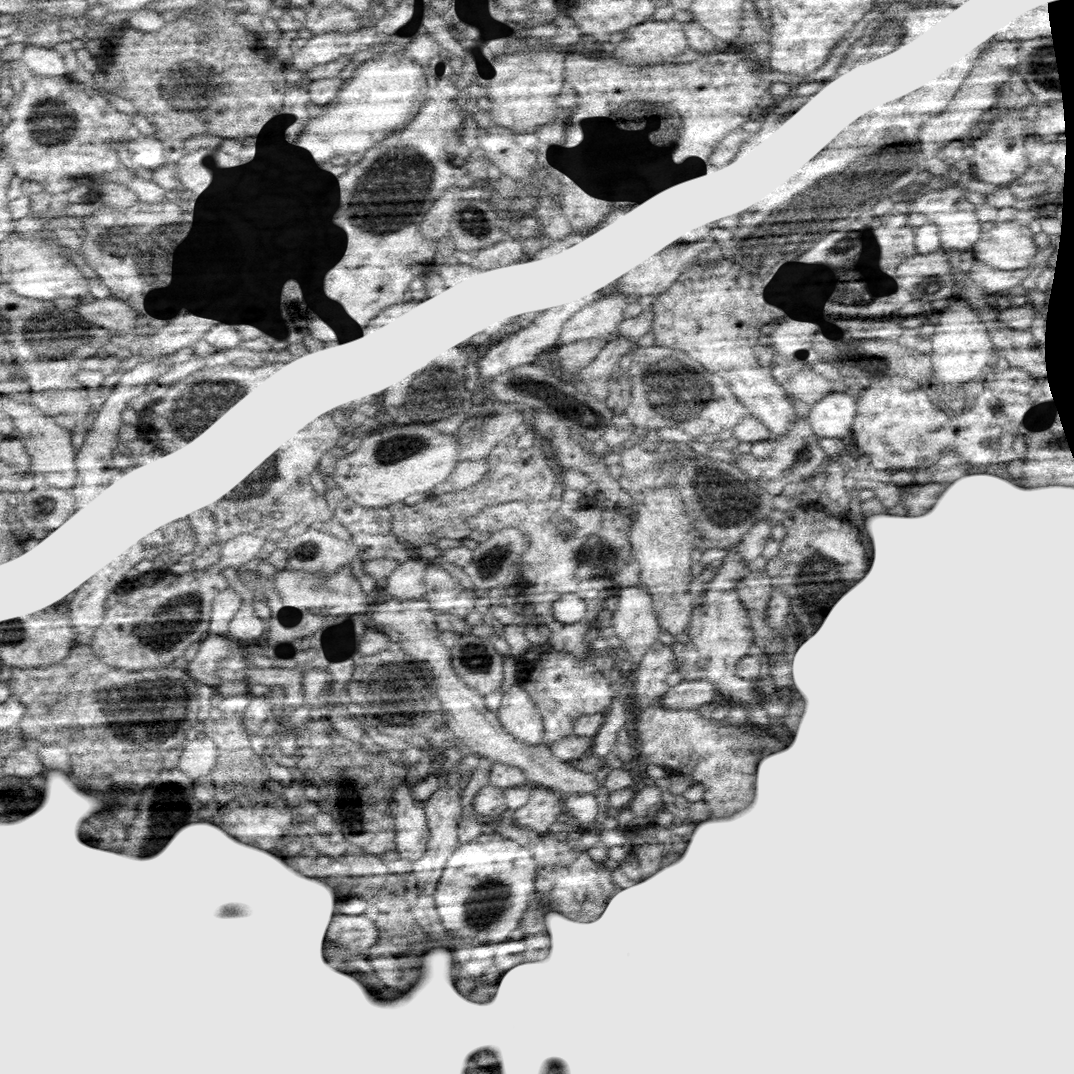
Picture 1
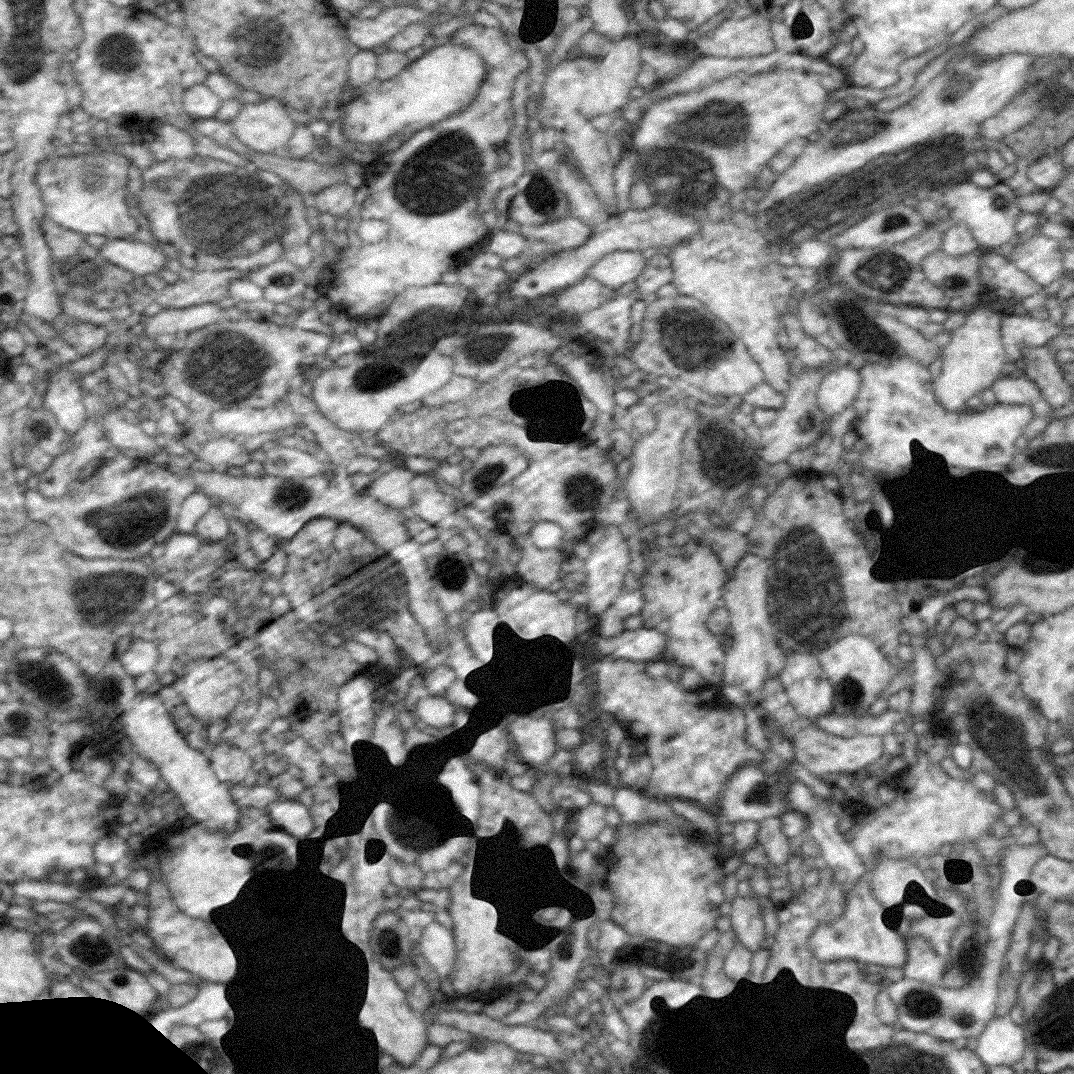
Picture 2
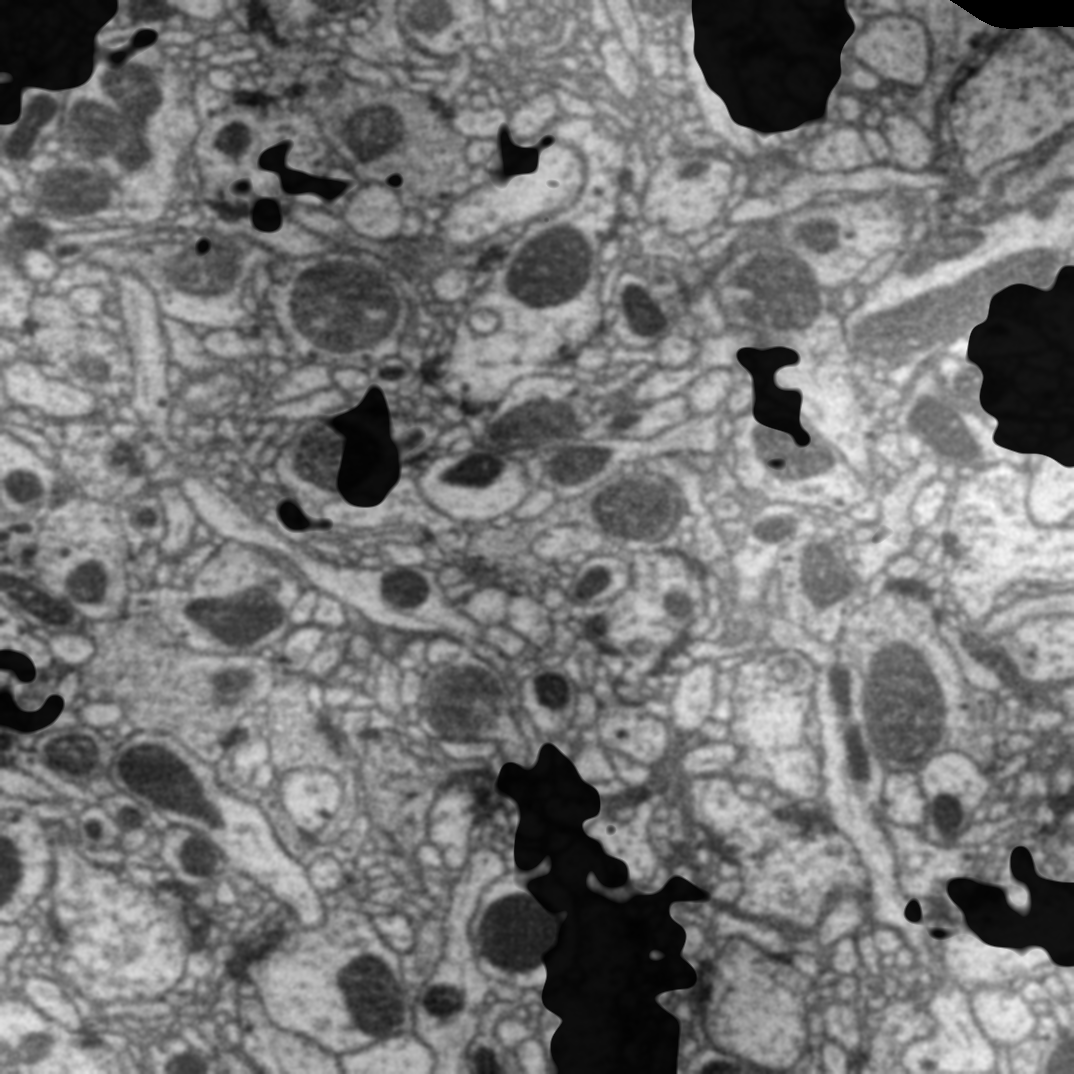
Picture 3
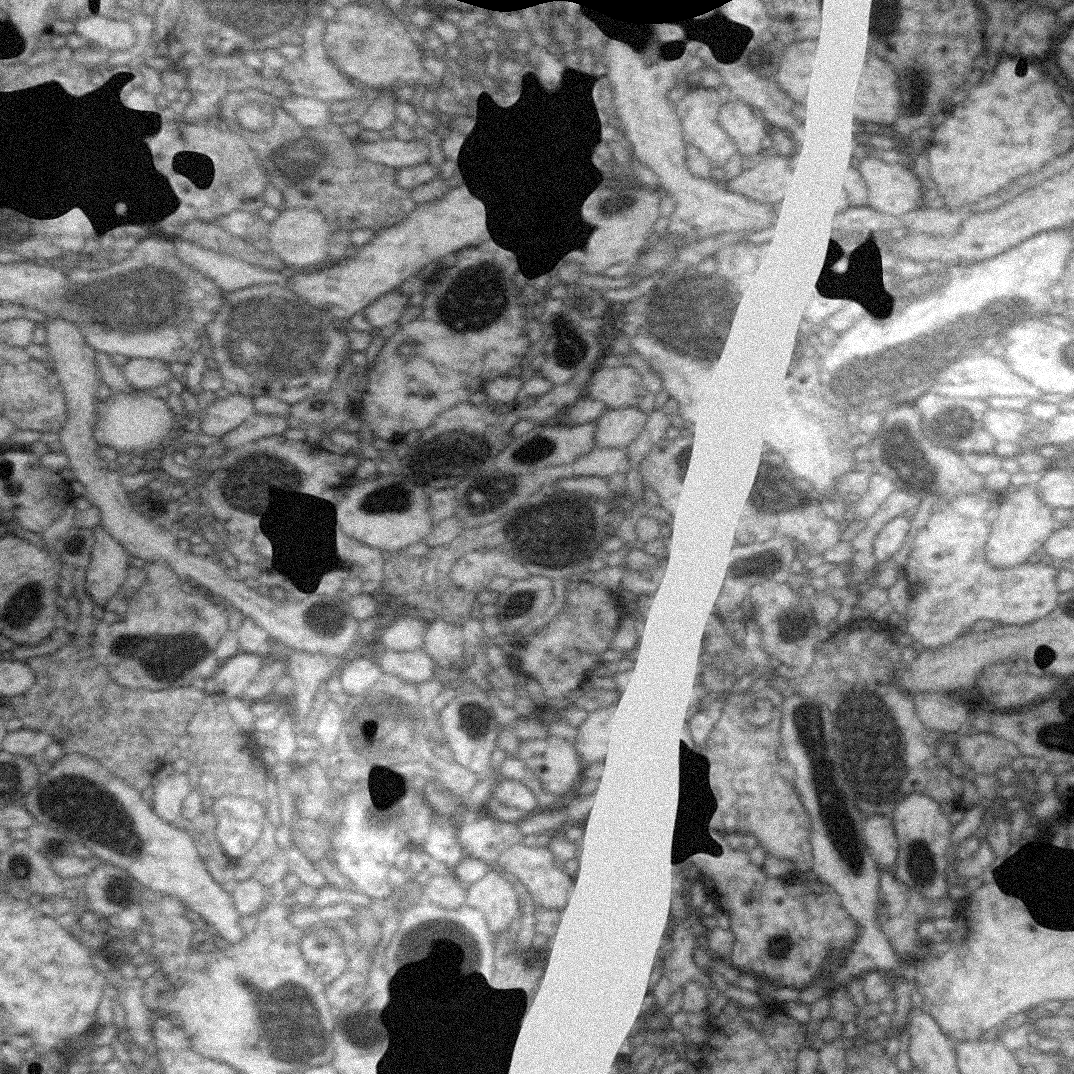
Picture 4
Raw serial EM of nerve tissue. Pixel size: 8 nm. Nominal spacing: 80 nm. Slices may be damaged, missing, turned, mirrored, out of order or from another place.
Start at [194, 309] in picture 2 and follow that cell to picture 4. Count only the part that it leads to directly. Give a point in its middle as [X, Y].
[256, 427]

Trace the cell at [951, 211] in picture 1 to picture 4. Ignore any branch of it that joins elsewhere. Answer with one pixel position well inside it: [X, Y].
[1056, 362]

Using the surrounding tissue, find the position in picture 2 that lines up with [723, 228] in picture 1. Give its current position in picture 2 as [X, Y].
[760, 188]

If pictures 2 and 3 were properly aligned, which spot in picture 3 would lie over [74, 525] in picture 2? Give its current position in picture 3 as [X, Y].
[185, 614]

